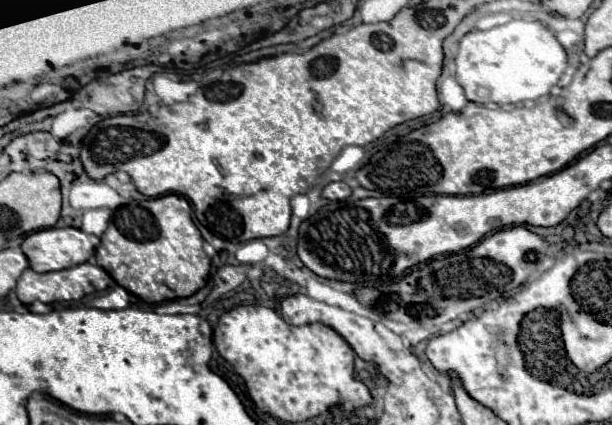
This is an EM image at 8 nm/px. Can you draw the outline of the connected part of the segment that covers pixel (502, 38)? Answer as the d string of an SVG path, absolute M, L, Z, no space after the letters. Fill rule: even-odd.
M515 19L507 25L493 27L489 31L477 31L467 33L459 43L459 53L453 59L455 63L455 79L463 87L465 97L473 103L485 105L485 103L523 103L523 101L537 101L551 93L551 89L557 85L561 73L567 69L567 55L563 55L563 47L555 39L555 35L537 21L521 21Z

